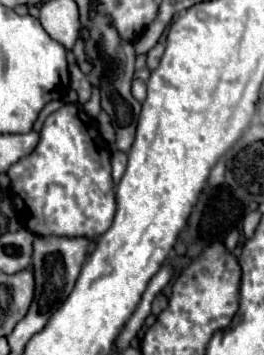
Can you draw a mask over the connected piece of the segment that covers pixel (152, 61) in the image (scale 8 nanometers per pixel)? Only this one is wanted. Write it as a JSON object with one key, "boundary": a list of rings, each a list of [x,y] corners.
{"boundary":[[[157,44],[157,46],[153,46],[149,52],[147,52],[147,68],[153,72],[153,70],[157,70],[157,66],[159,66],[159,62],[161,62],[161,56],[163,56],[163,44]]]}

